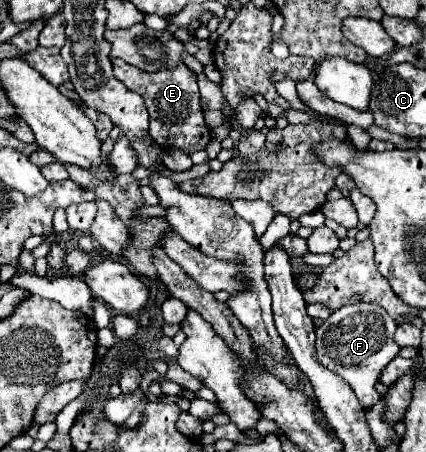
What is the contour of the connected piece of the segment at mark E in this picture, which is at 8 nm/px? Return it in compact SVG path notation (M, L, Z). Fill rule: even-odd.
M114 59L114 75L120 79L130 91L138 93L146 101L146 109L150 113L150 137L160 147L178 147L184 149L188 155L194 151L206 149L210 141L210 129L204 123L202 107L200 107L200 93L196 75L182 63L176 69L166 69L160 73L146 73L122 59Z

